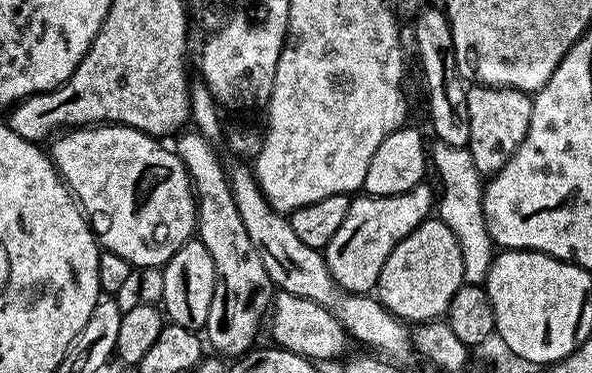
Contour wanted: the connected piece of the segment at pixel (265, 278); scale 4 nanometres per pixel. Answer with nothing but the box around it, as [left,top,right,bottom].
[173,130,275,356]

